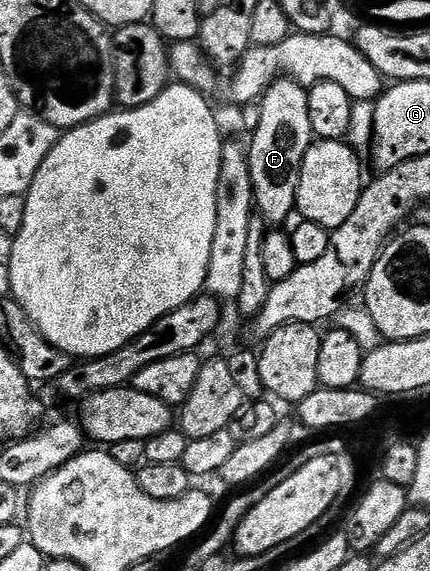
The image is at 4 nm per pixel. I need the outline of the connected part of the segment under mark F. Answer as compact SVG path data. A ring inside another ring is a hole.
M282 78L265 91L259 103L259 126L251 133L253 141L247 144L253 203L266 225L281 226L289 215L294 215L303 158L315 143L311 117L307 115L307 89L294 80Z

